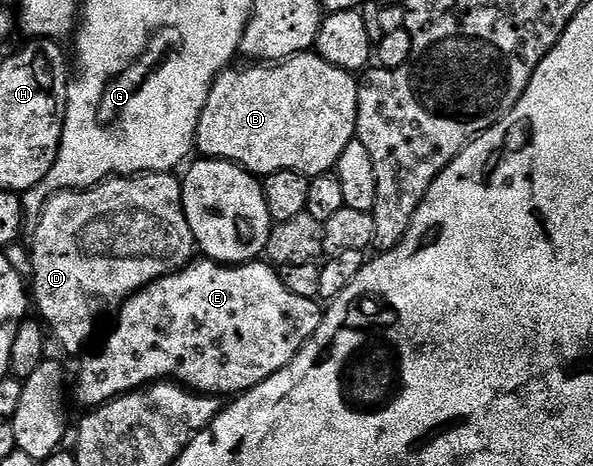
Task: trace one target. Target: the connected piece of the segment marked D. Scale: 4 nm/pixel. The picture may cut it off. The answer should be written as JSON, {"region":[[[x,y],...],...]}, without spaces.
{"region":[[[167,171],[113,177],[85,191],[60,191],[44,203],[44,212],[34,231],[30,295],[35,310],[36,307],[40,310],[39,318],[46,324],[51,338],[76,356],[85,350],[83,347],[91,341],[96,326],[107,315],[115,316],[136,291],[188,266],[198,251],[182,205],[181,180]]]}

